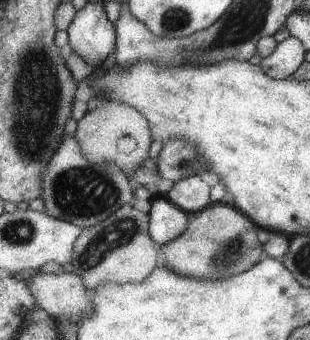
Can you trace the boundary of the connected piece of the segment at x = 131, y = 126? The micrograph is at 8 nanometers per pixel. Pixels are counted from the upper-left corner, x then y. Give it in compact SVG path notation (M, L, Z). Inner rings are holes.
M97 101L94 110L88 111L77 122L75 138L81 144L88 162L98 166L116 164L130 178L148 158L152 133L146 117L136 108L116 102Z

